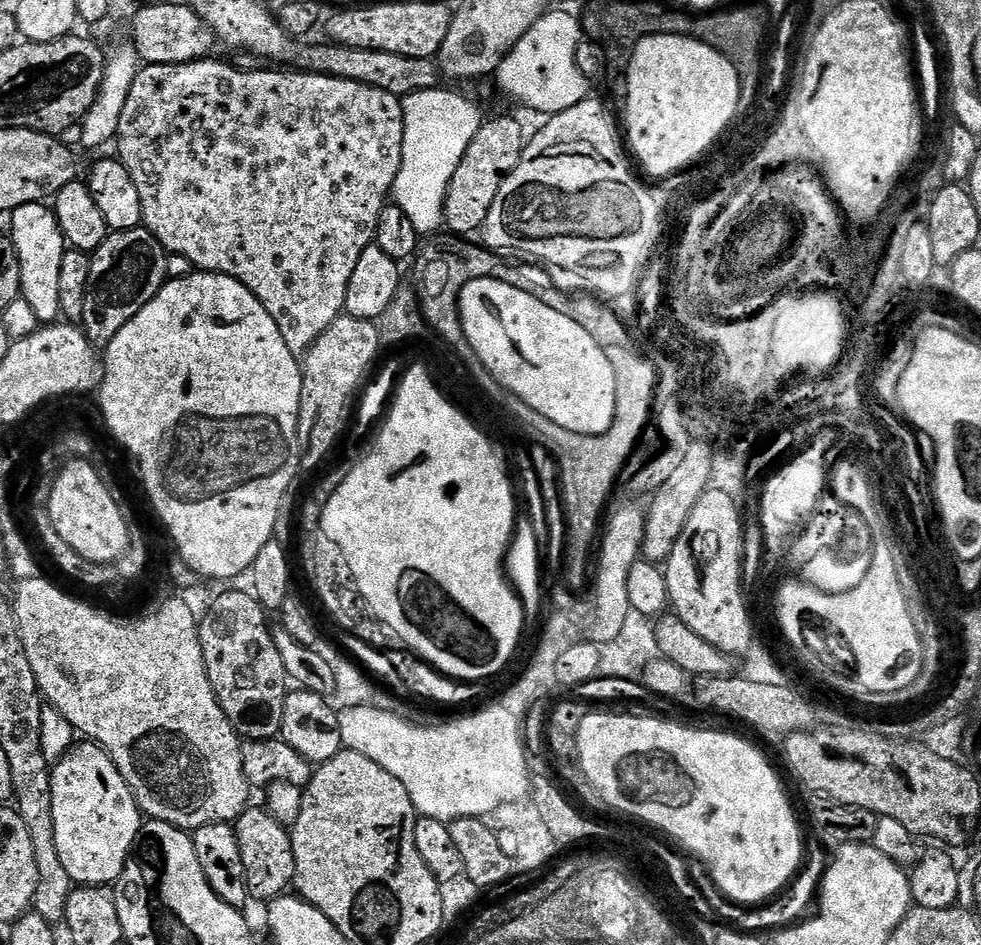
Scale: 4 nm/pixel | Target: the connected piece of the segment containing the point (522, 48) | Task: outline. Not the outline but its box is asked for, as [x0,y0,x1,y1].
[494,12,589,114]

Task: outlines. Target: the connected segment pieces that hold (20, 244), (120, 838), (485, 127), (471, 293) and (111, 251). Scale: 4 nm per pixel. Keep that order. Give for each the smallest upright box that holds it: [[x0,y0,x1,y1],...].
[[10,203,66,325],[52,742,142,886],[443,116,526,237],[458,276,618,438],[82,226,169,348]]

